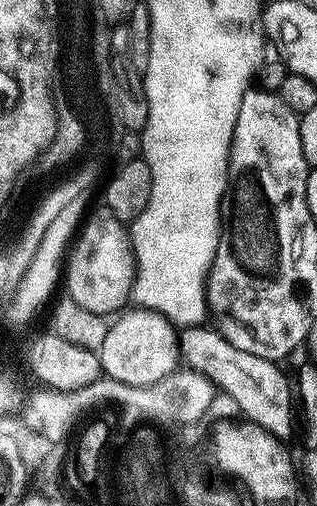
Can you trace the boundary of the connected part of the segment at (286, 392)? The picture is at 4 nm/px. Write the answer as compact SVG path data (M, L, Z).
M186 327L181 330L181 334L186 337L186 341L180 337L178 339L178 351L186 349L186 356L181 360L187 370L206 376L210 373L207 380L214 385L217 381L222 381L223 394L228 395L234 400L234 405L243 413L245 420L251 425L258 425L264 431L268 431L273 437L286 439L290 432L296 429L296 405L292 400L292 381L282 374L283 366L276 361L260 359L260 355L248 355L248 351L240 351L224 339L217 328L209 327Z

